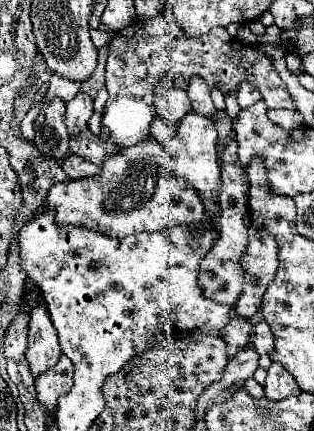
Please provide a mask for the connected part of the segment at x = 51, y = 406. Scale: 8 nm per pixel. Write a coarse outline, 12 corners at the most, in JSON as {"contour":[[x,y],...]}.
{"contour":[[68,356],[36,378],[38,400],[54,414],[58,396],[72,388]]}

